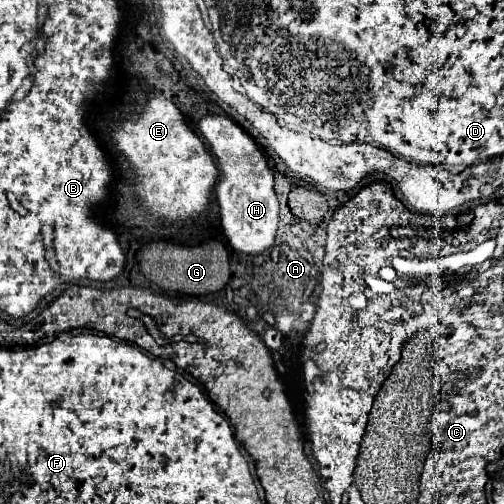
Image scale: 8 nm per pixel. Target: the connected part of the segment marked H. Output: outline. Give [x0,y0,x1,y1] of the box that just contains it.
[198,115,278,255]

